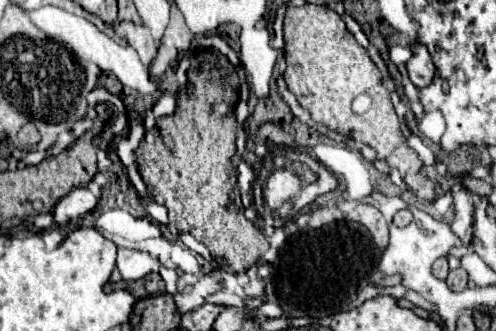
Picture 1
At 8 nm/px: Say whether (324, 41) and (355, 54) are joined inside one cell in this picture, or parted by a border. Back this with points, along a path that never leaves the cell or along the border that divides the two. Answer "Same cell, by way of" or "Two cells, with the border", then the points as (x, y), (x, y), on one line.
Same cell, by way of (342, 45)

